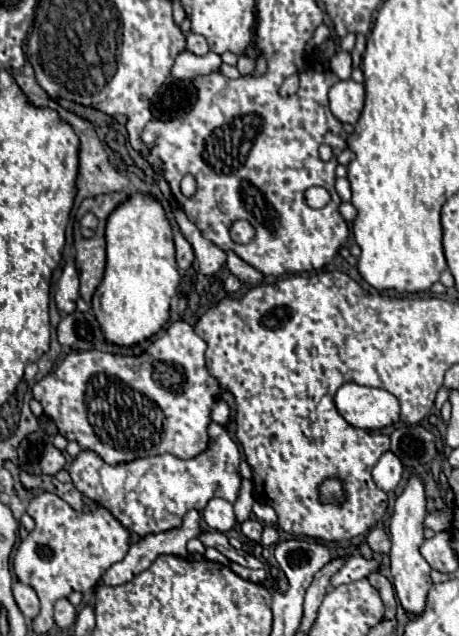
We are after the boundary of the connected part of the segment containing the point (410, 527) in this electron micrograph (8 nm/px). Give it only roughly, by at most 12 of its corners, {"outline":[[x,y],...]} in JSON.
{"outline":[[411,475],[391,517],[391,575],[407,613],[433,585],[421,557],[425,481]]}

